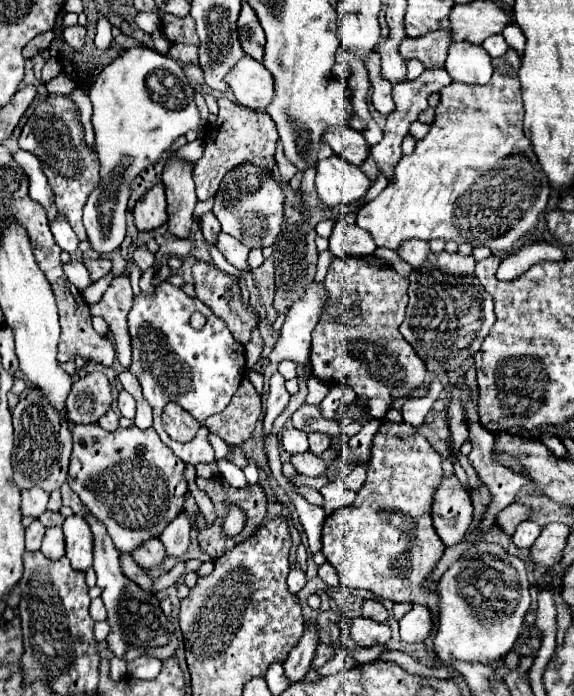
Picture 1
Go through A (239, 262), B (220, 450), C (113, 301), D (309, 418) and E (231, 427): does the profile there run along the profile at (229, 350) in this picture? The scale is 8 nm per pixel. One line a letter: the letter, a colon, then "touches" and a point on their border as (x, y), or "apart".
A: apart
B: touches (211, 445)
C: touches (129, 333)
D: apart
E: touches (222, 409)

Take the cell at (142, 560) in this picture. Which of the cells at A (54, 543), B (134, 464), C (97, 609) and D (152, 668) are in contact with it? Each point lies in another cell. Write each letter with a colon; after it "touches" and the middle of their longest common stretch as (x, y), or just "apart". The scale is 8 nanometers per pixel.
A: apart
B: touches (143, 543)
C: apart
D: apart

